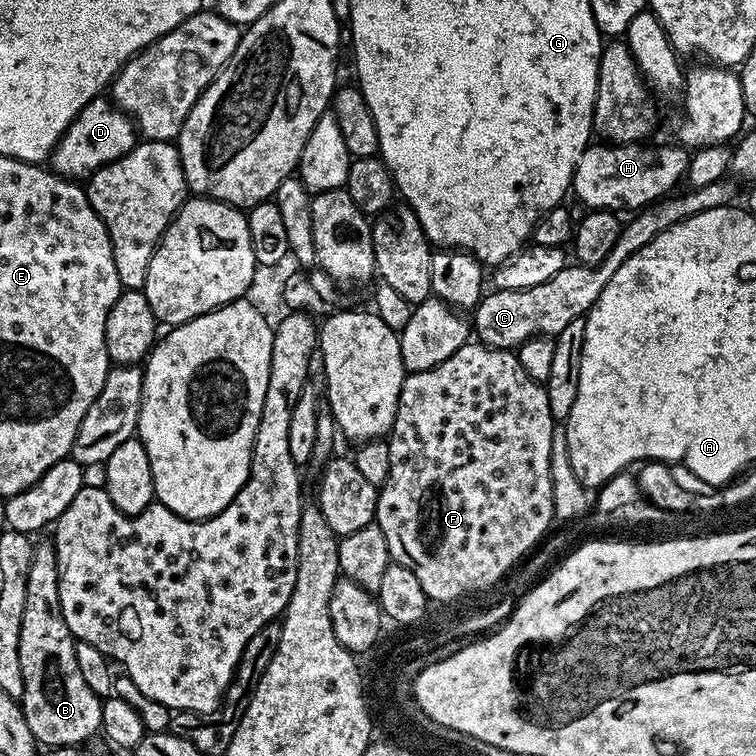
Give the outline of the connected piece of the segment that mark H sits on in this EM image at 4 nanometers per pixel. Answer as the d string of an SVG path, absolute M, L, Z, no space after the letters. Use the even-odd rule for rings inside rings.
M600 142L604 144L589 143L584 149L582 158L578 158L578 166L572 175L571 191L588 210L607 208L610 212L623 213L623 208L639 210L655 204L656 201L664 199L673 191L676 183L683 181L688 175L688 162L690 159L689 149L679 143L660 144L655 148L652 142L637 142L634 144L618 144L615 142Z

